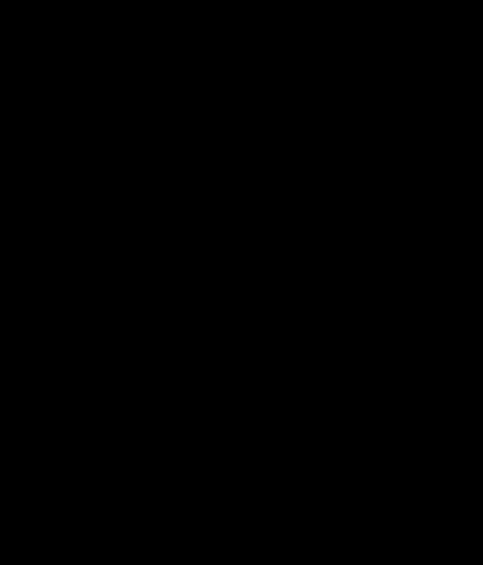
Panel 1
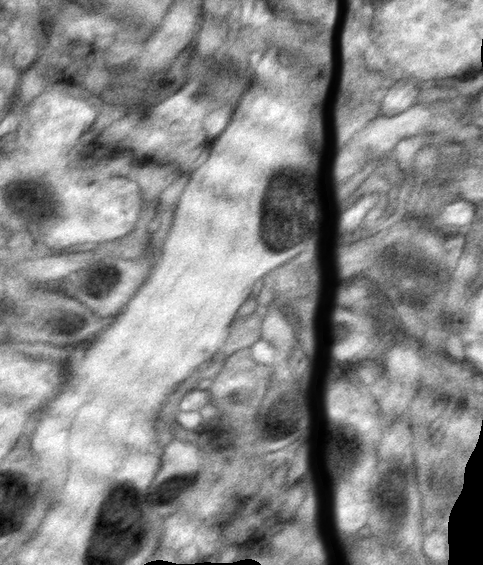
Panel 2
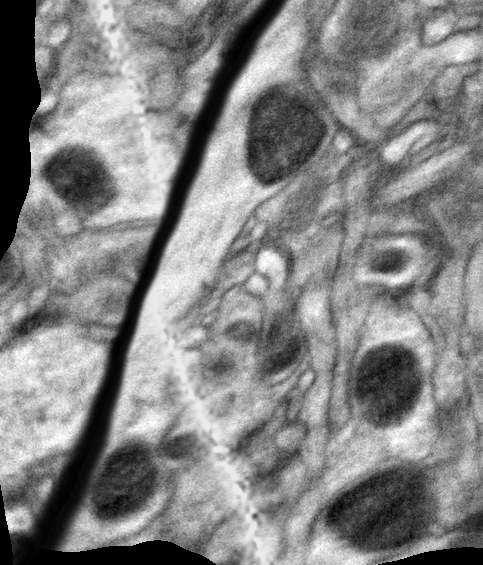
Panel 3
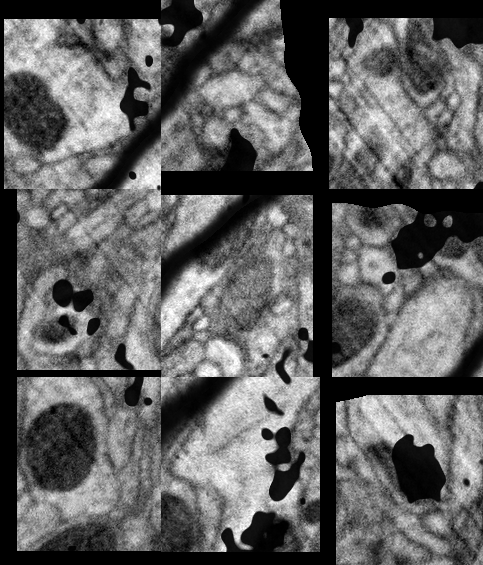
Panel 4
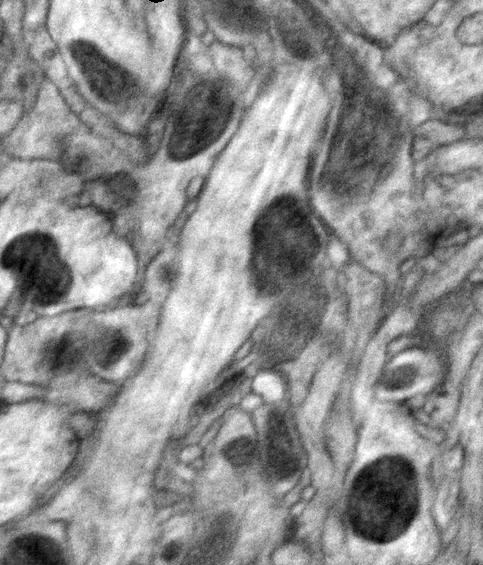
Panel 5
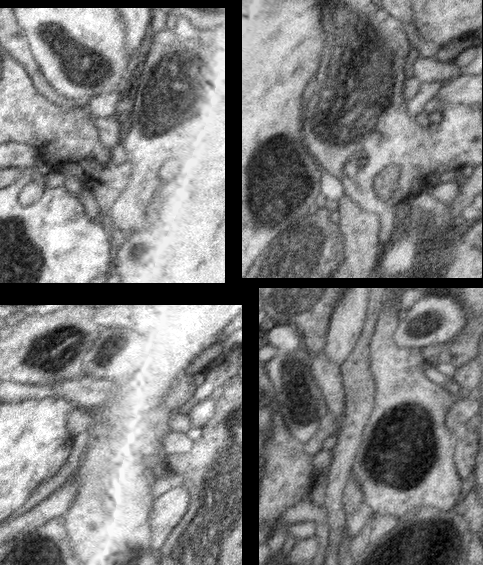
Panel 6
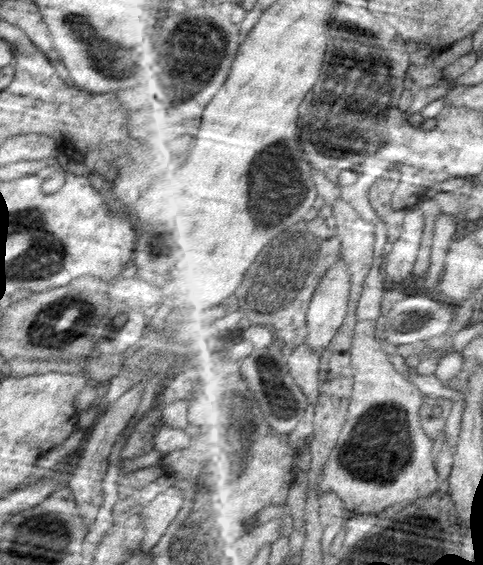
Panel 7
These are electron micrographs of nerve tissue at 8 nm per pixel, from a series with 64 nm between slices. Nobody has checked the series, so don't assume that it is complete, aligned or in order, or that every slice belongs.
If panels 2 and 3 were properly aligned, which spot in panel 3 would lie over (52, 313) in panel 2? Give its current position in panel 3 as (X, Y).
(100, 292)

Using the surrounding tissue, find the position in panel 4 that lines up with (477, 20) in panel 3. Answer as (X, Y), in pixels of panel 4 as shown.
(237, 62)

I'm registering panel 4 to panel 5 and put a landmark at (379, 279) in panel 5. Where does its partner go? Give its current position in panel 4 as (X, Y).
(29, 226)

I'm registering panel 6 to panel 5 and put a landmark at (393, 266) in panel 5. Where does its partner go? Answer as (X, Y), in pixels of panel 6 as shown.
(388, 205)

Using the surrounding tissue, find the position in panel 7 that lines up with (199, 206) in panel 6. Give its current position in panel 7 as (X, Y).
(215, 204)

